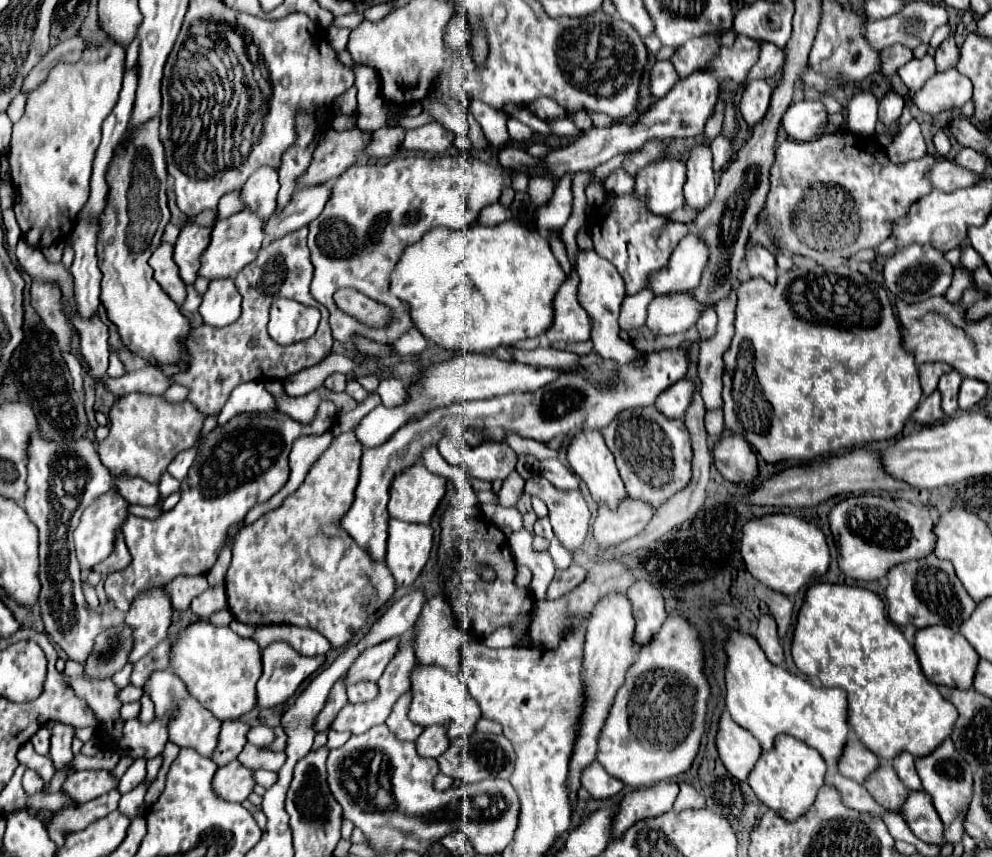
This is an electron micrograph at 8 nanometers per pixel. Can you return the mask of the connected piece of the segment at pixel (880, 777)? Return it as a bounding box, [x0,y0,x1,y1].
[863,764,909,810]

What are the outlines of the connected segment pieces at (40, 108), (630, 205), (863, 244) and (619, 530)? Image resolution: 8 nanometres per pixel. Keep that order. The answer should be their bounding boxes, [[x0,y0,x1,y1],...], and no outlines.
[[9,44,125,250],[587,192,689,294],[747,130,935,260],[593,496,655,544]]

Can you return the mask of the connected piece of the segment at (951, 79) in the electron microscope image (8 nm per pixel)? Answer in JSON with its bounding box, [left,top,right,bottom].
[911,68,973,116]

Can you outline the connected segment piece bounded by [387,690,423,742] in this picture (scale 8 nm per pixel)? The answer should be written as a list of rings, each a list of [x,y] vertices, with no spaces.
[[[407,690],[397,702],[395,702],[395,706],[393,706],[393,710],[391,710],[391,716],[387,718],[387,726],[389,726],[389,730],[399,738],[399,740],[417,740],[419,738],[419,734],[423,732],[423,728],[421,726],[415,726],[411,720],[409,720],[409,716],[407,716],[407,712],[409,712],[409,706],[411,706],[411,690]]]

